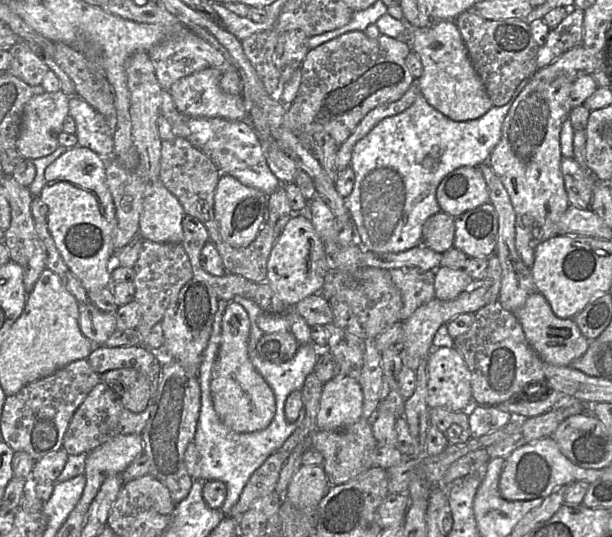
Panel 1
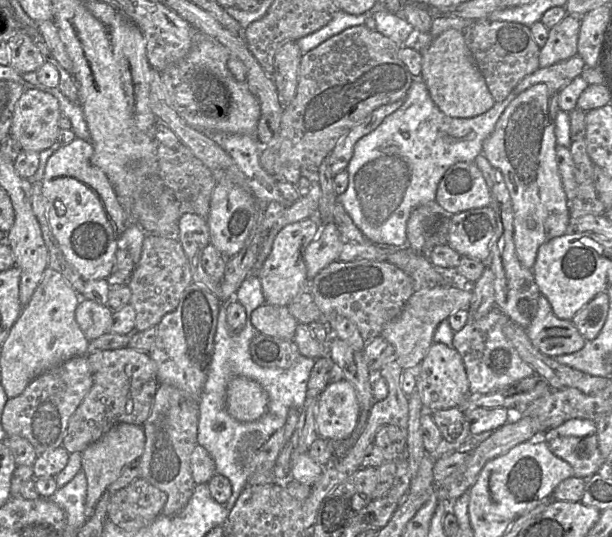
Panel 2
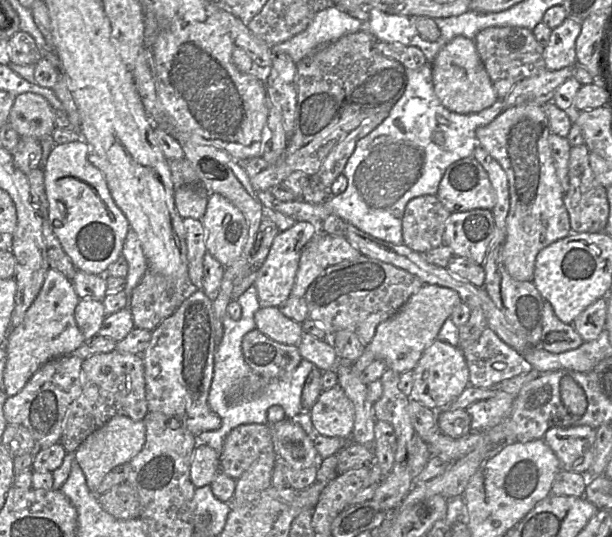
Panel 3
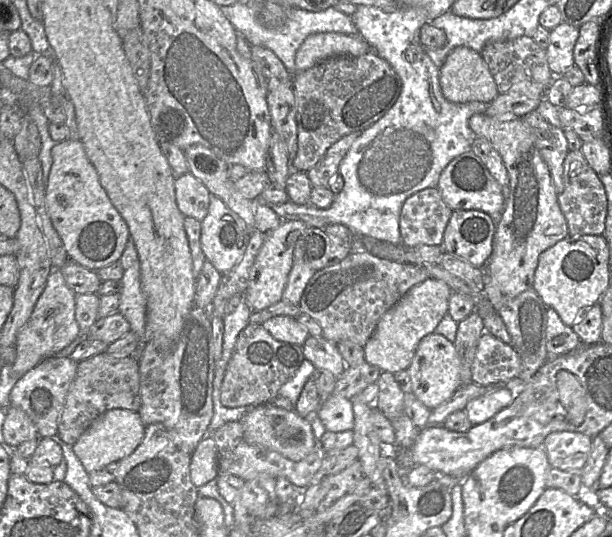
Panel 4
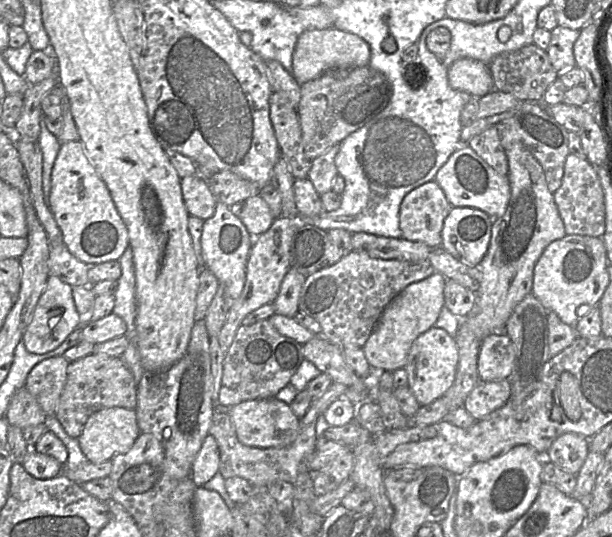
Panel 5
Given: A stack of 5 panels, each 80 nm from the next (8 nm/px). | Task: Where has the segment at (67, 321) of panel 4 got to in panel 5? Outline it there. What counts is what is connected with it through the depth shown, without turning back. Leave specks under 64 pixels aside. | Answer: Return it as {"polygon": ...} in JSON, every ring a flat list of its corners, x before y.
{"polygon":[[49,275,46,287,34,309,32,319,22,336,27,351,33,354,51,352,79,328,80,315,75,307,72,286,61,281,57,276]]}

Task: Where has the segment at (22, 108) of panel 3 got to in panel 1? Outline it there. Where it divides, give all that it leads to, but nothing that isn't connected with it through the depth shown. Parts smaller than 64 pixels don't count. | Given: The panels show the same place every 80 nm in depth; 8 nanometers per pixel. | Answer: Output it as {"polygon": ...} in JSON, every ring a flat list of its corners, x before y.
{"polygon":[[62,90,33,95,24,108,16,148,24,159,38,159,53,153,59,144,58,136,69,112,69,96]]}

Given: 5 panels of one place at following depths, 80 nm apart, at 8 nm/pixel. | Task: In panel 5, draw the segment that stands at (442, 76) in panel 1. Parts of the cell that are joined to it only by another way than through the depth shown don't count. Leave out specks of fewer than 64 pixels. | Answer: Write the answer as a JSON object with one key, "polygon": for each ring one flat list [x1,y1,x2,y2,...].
{"polygon":[[461,58,448,67,448,81,452,89,481,98,494,90,489,67,481,61]]}

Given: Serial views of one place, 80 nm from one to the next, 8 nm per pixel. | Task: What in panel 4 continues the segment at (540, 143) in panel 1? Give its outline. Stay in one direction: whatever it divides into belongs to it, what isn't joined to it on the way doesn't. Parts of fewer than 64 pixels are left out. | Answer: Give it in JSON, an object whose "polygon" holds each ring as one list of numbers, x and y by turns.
{"polygon":[[474,114,468,121,474,137,485,138,499,153,509,176,509,197,495,227,492,254,483,268,499,290,506,296,514,297,532,288,539,255,558,241,569,236,568,225,558,204,558,194,546,163,536,150,529,126,522,118,502,121,485,114]]}

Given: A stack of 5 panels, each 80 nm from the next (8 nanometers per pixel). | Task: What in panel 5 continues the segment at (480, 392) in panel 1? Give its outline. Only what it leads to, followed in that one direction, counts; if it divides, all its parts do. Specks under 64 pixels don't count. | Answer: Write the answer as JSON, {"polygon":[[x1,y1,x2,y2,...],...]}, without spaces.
{"polygon":[[505,332,486,336,480,345,477,372,479,381,507,379,514,363,514,346]]}

